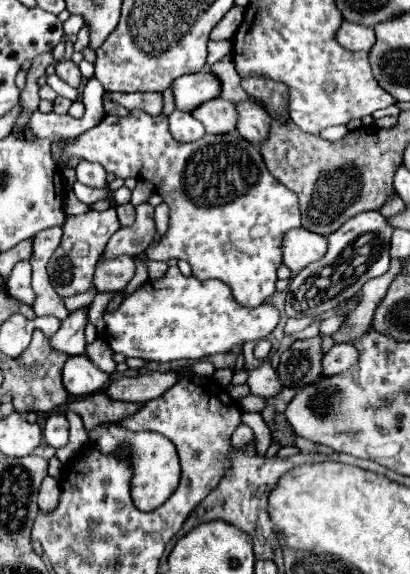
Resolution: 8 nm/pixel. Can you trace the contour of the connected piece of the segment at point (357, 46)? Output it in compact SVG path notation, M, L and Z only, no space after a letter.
M343 20L343 24L337 30L337 36L335 38L347 50L365 50L365 52L369 52L371 46L375 44L373 28L359 26L359 24L351 24L347 20Z

